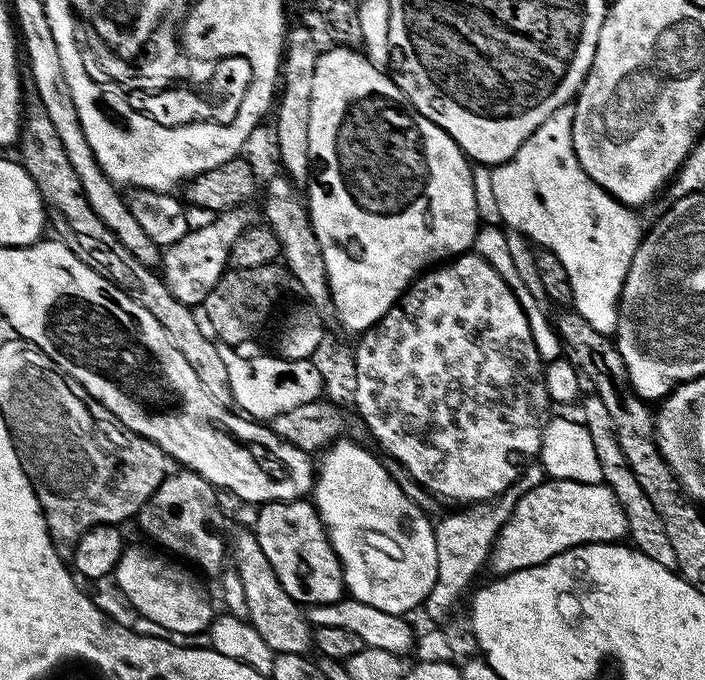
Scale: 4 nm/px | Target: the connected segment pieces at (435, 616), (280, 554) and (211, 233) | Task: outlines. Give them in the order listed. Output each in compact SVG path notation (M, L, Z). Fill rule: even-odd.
M528 462L523 465L522 471L517 475L516 480L506 491L497 496L496 499L487 501L482 504L474 504L465 507L463 510L452 510L449 516L444 516L434 524L434 547L438 550L438 578L434 582L434 590L430 590L428 597L424 599L422 612L425 612L432 620L444 620L452 612L452 607L456 604L456 599L464 592L464 587L475 576L480 567L485 567L489 561L492 546L496 542L496 535L502 530L514 510L514 506L524 495L534 486L544 483L546 473L539 462Z
M307 499L270 501L259 505L254 531L258 545L274 568L277 580L292 602L311 606L338 602L346 592L344 571L334 554L328 532L316 513L315 503Z
M247 207L229 208L217 215L216 220L201 228L193 227L186 235L163 249L158 265L166 290L178 298L178 302L189 306L203 305L204 299L214 290L229 267L229 252L236 239L249 227ZM192 287L192 289L188 289Z

